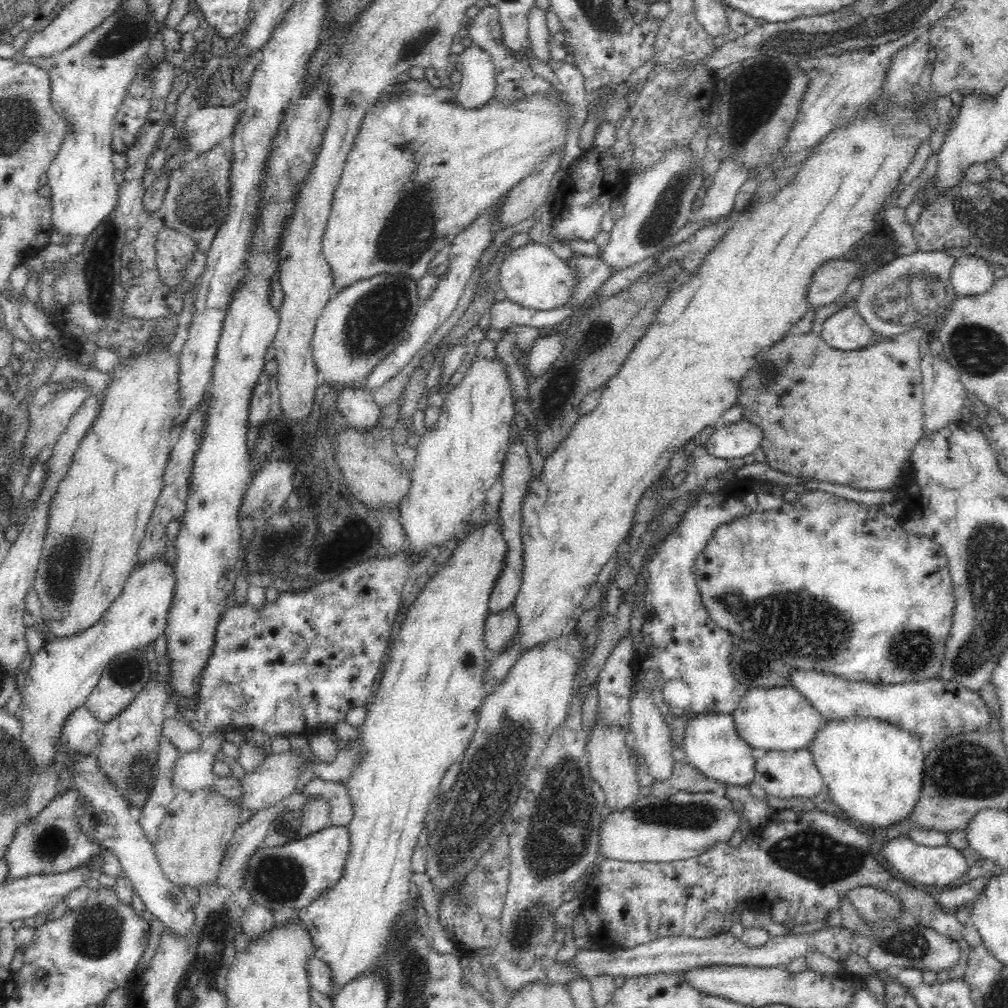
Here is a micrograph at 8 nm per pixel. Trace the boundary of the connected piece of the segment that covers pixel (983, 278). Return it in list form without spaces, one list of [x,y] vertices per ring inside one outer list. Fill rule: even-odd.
[[[964,254],[954,258],[949,277],[955,295],[971,296],[990,291],[996,279],[993,267],[977,254]]]

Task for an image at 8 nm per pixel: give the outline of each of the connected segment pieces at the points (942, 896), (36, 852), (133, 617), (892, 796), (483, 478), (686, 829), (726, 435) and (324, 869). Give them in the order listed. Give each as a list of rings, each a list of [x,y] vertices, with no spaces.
[[[980,876],[972,882],[967,881],[966,884],[962,883],[954,888],[944,887],[942,890],[934,890],[930,895],[945,912],[955,913],[958,907],[964,906],[964,904],[968,906],[974,902],[974,898],[980,894],[980,890],[984,890],[986,880],[987,876],[984,878]]]
[[[76,790],[60,792],[33,820],[18,826],[5,855],[8,871],[4,881],[24,878],[34,874],[66,872],[80,864],[86,864],[102,848],[83,834],[75,811],[78,794]]]
[[[154,559],[150,562],[144,563],[143,565],[138,565],[133,569],[131,576],[124,584],[122,592],[120,592],[120,594],[118,594],[118,596],[112,601],[112,604],[110,604],[109,608],[106,609],[106,612],[98,618],[98,622],[94,622],[92,626],[88,626],[86,630],[82,630],[82,632],[74,634],[74,636],[60,636],[56,637],[56,639],[52,641],[45,642],[44,646],[42,646],[42,648],[32,657],[32,662],[27,672],[28,678],[21,692],[21,714],[19,716],[21,717],[22,723],[21,743],[23,749],[27,752],[27,755],[31,760],[31,764],[34,765],[34,770],[37,772],[37,778],[40,776],[40,770],[44,769],[47,765],[50,765],[50,762],[54,763],[54,744],[56,744],[56,740],[58,740],[58,738],[61,738],[60,730],[62,730],[62,726],[64,726],[64,720],[68,718],[68,714],[70,714],[74,708],[78,708],[79,706],[85,704],[88,694],[94,690],[94,686],[96,686],[100,676],[102,676],[102,670],[104,670],[104,668],[106,668],[111,661],[116,660],[116,657],[119,654],[129,653],[133,650],[144,650],[150,642],[155,641],[160,634],[165,632],[167,614],[172,606],[173,598],[175,597],[175,585],[174,570],[172,570],[170,565],[166,563],[165,559]]]
[[[850,716],[842,720],[825,719],[807,748],[812,753],[814,764],[823,779],[824,788],[834,800],[834,804],[838,804],[846,814],[850,814],[854,820],[862,824],[892,826],[908,818],[916,802],[919,802],[925,753],[914,736],[899,726],[877,718],[859,718],[859,716]]]
[[[482,358],[474,360],[462,381],[453,390],[449,390],[446,393],[444,402],[440,408],[441,411],[437,419],[438,421],[434,427],[428,429],[426,434],[422,436],[420,444],[416,449],[413,471],[410,473],[410,488],[408,494],[400,500],[400,504],[398,504],[397,507],[398,521],[402,525],[402,529],[404,529],[404,533],[406,533],[406,541],[408,541],[405,550],[410,553],[410,557],[412,557],[414,561],[420,562],[424,557],[430,555],[430,552],[432,552],[434,548],[439,549],[441,546],[446,546],[447,543],[450,544],[450,540],[456,540],[456,530],[461,526],[466,526],[470,520],[470,516],[479,514],[482,506],[485,505],[486,493],[492,488],[498,475],[500,475],[504,464],[504,458],[506,458],[507,455],[506,452],[508,452],[510,436],[514,432],[515,424],[514,420],[512,420],[512,416],[515,414],[515,411],[512,407],[510,383],[510,379],[508,378],[508,375],[506,375],[506,368],[504,368],[504,364],[500,362],[500,360],[497,360],[496,358],[494,358],[494,360],[483,360]]]
[[[676,791],[670,797],[656,797],[650,793],[636,798],[625,810],[612,811],[604,818],[600,823],[599,854],[606,859],[633,864],[660,864],[698,857],[707,847],[728,841],[743,822],[731,800],[720,792]]]
[[[738,421],[735,424],[718,423],[714,432],[704,443],[704,449],[714,458],[742,458],[752,454],[762,442],[762,431],[752,422]]]
[[[344,825],[327,826],[304,840],[286,843],[282,847],[268,849],[263,844],[246,862],[242,878],[244,889],[250,893],[252,904],[260,904],[273,912],[285,908],[304,909],[338,882],[348,852],[349,833]]]

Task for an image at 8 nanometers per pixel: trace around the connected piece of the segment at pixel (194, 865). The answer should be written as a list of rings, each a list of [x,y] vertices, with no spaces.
[[[200,789],[192,794],[178,790],[178,794],[168,806],[166,817],[160,824],[158,841],[153,846],[160,869],[172,885],[185,891],[187,886],[197,889],[217,879],[222,859],[226,856],[226,850],[238,828],[240,813],[232,801],[223,798],[212,789]]]

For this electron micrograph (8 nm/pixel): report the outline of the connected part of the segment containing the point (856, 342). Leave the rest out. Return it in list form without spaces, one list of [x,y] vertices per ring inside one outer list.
[[[852,305],[834,312],[822,325],[824,329],[820,336],[832,349],[861,350],[876,339],[874,332]]]

